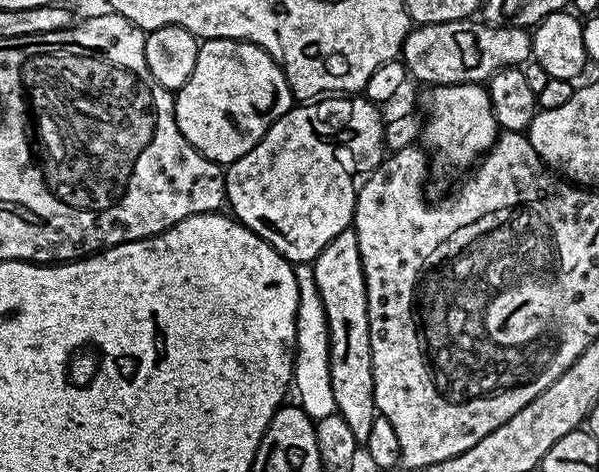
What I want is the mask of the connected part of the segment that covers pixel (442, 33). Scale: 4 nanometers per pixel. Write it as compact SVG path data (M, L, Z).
M468 19L466 21L454 21L453 23L433 23L432 25L420 25L412 28L411 32L407 34L405 43L403 44L403 51L401 60L406 66L408 74L412 78L416 77L419 81L424 81L427 87L433 85L456 85L457 83L486 83L490 81L491 76L498 71L498 69L509 69L512 67L522 66L524 61L532 60L531 55L531 33L527 29L522 29L516 25L488 25L482 19Z

